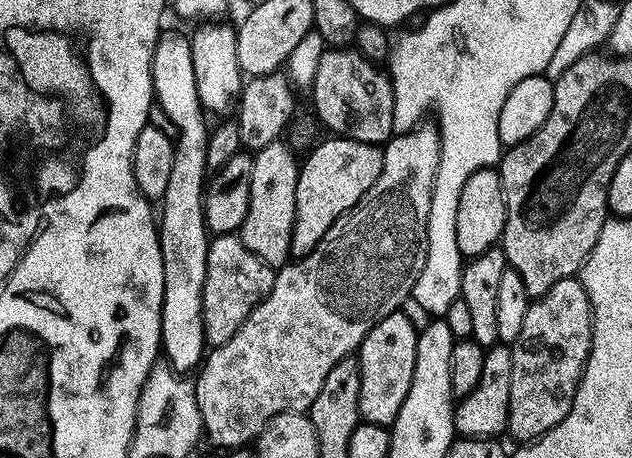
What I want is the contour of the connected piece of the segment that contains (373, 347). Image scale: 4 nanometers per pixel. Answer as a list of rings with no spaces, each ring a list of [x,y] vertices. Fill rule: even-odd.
[[[404,310],[391,313],[377,322],[363,337],[356,352],[359,361],[359,413],[362,420],[371,425],[383,425],[392,428],[399,417],[399,409],[403,409],[403,401],[407,401],[407,389],[411,389],[411,377],[415,377],[415,353],[417,352],[418,324],[413,324],[405,316]]]

